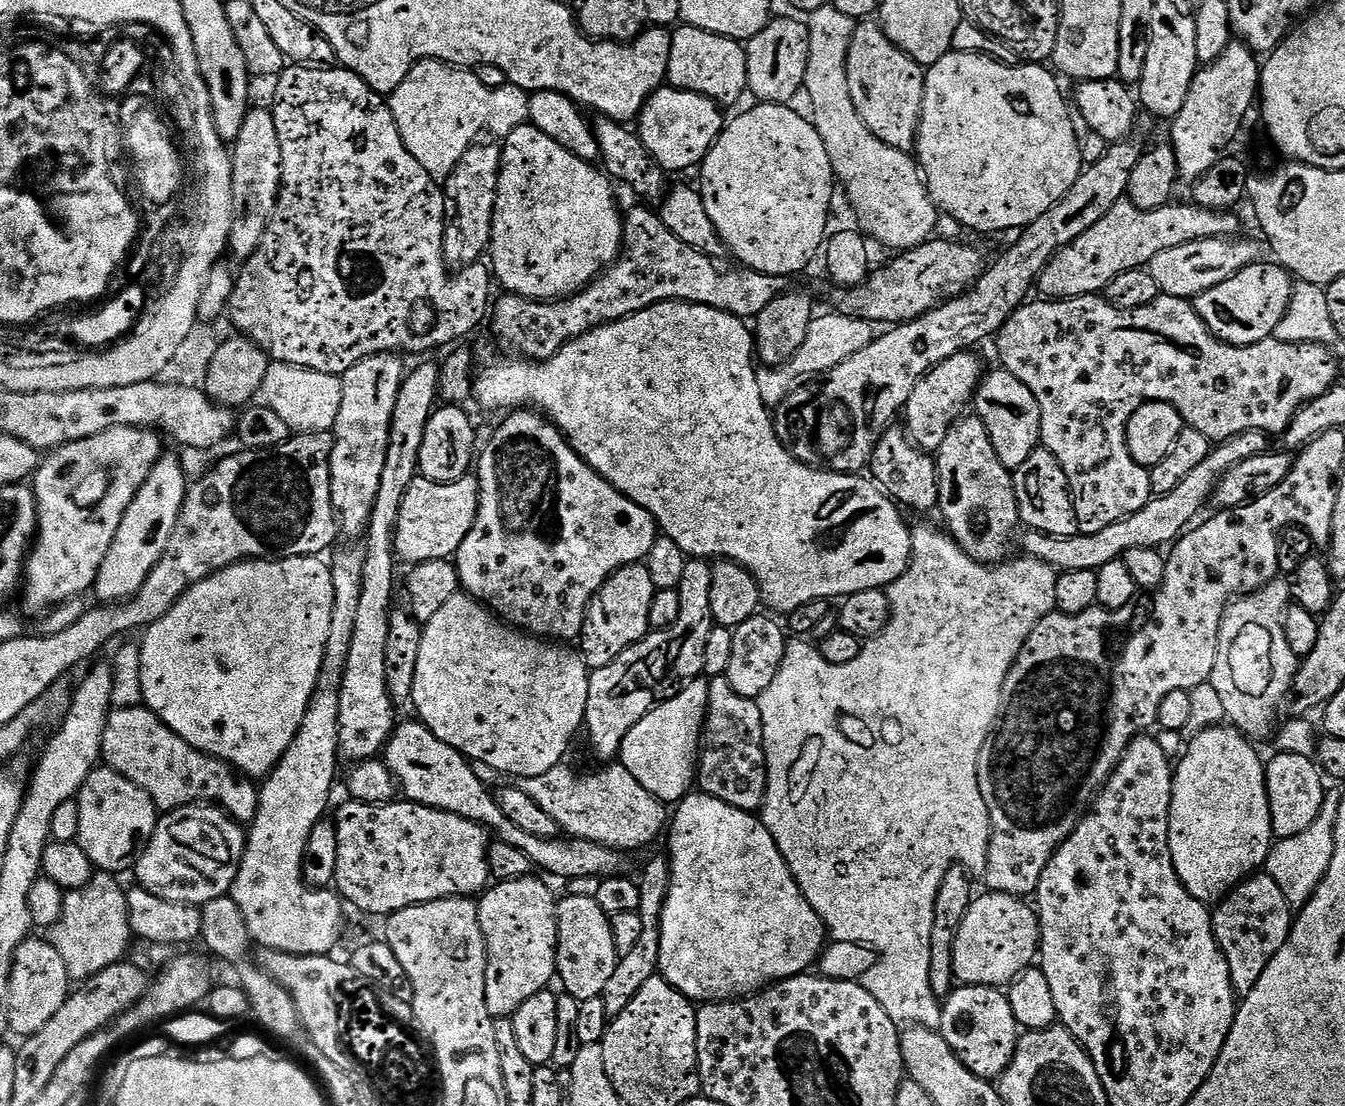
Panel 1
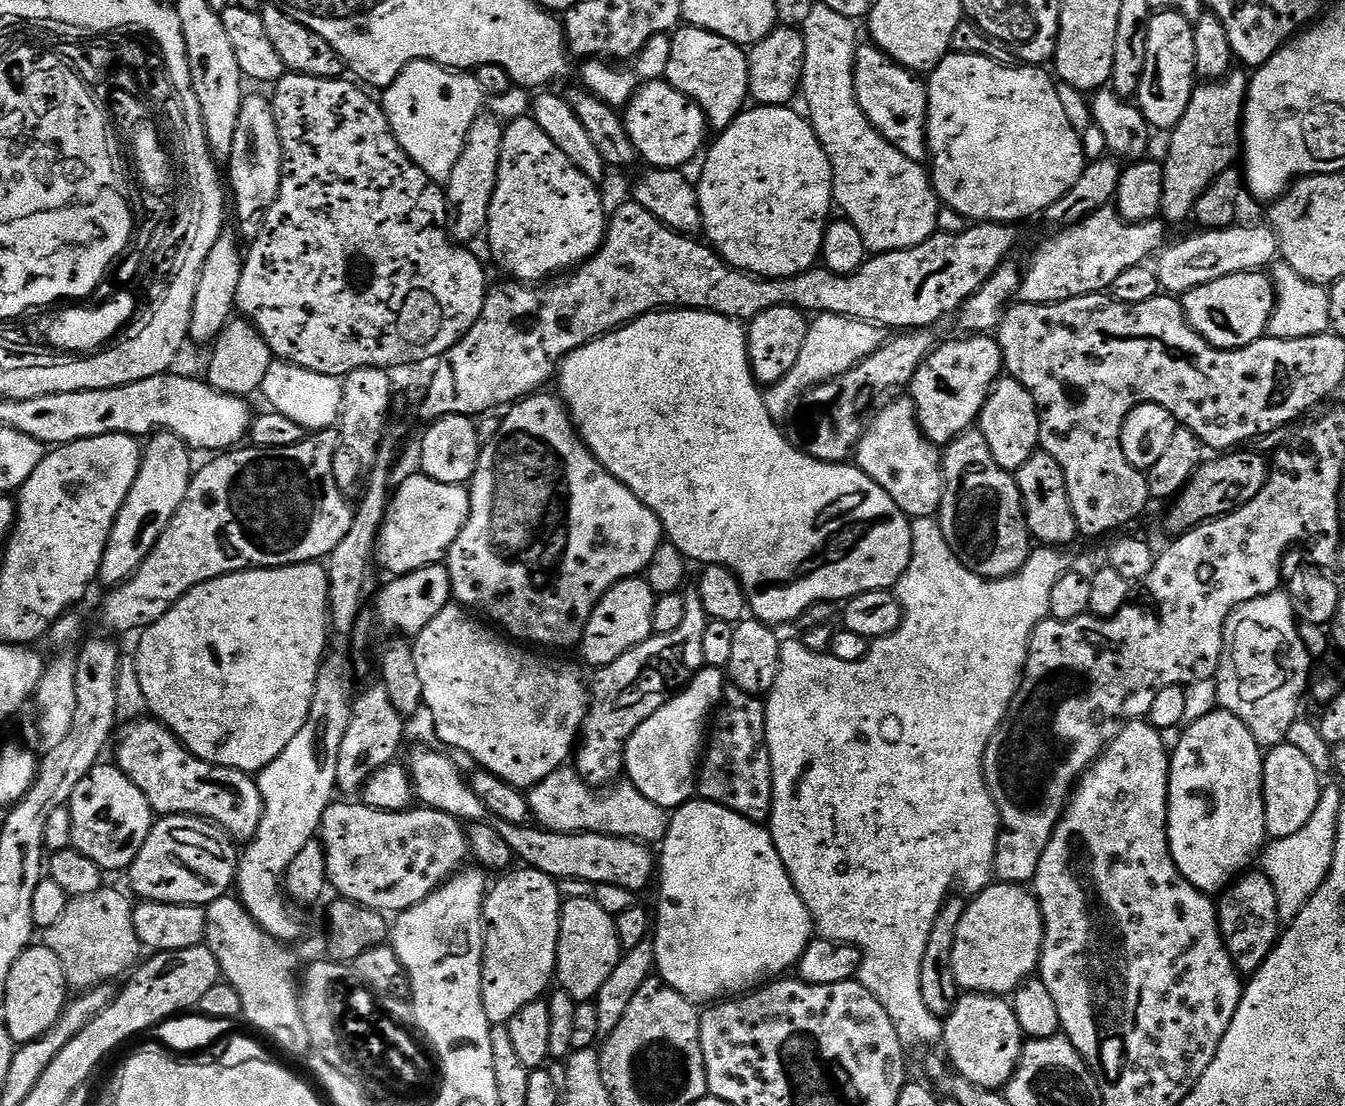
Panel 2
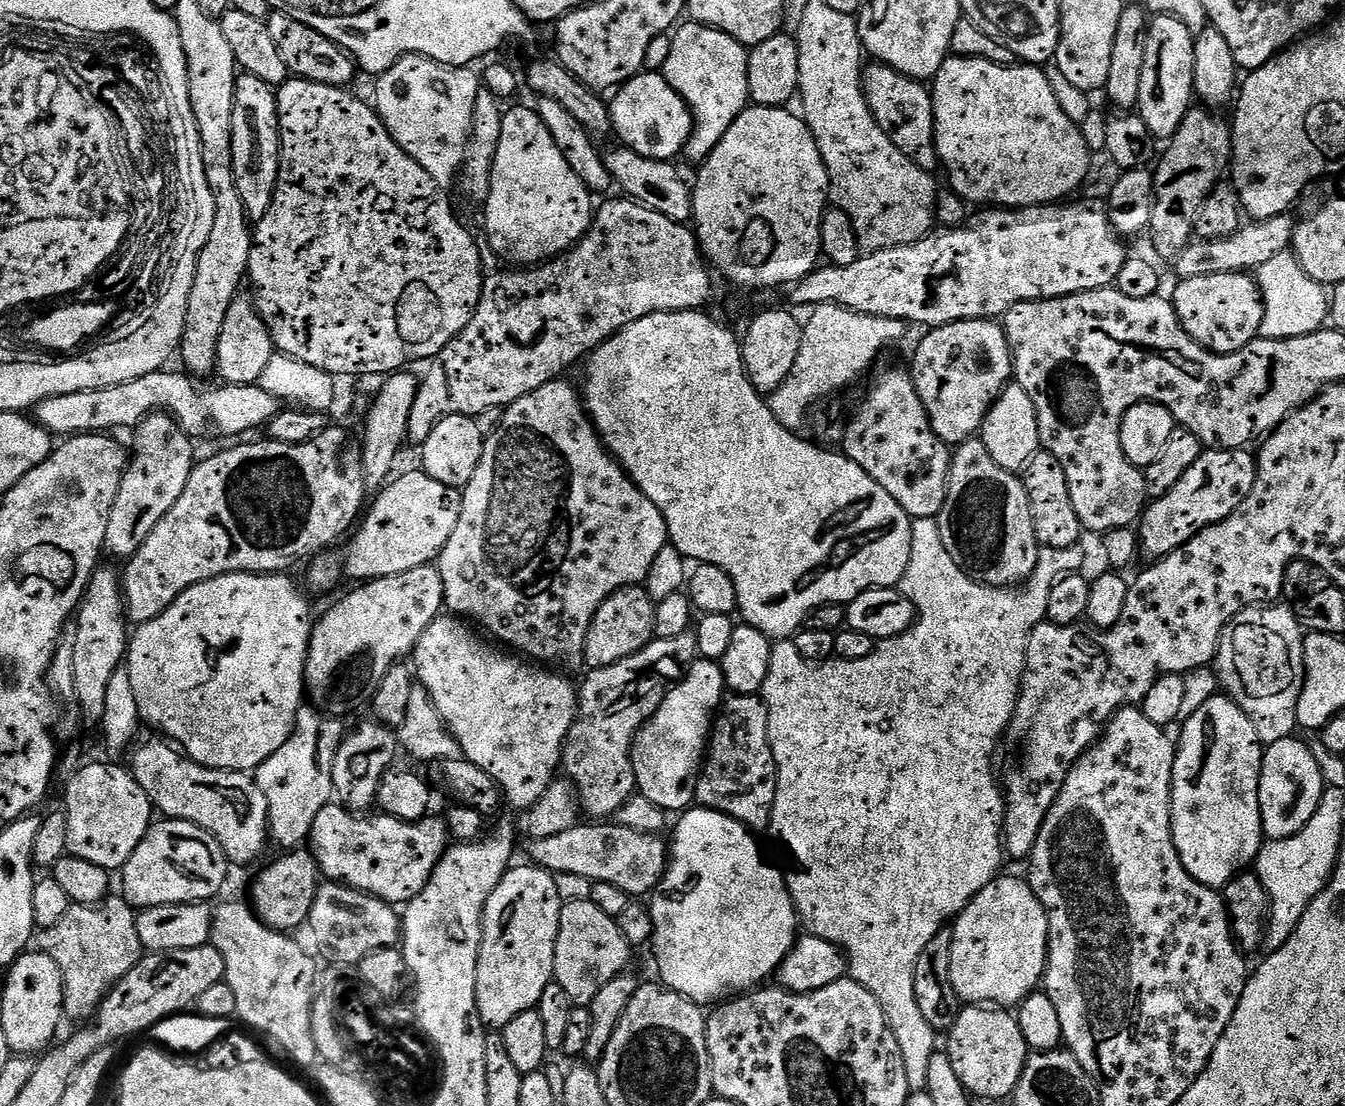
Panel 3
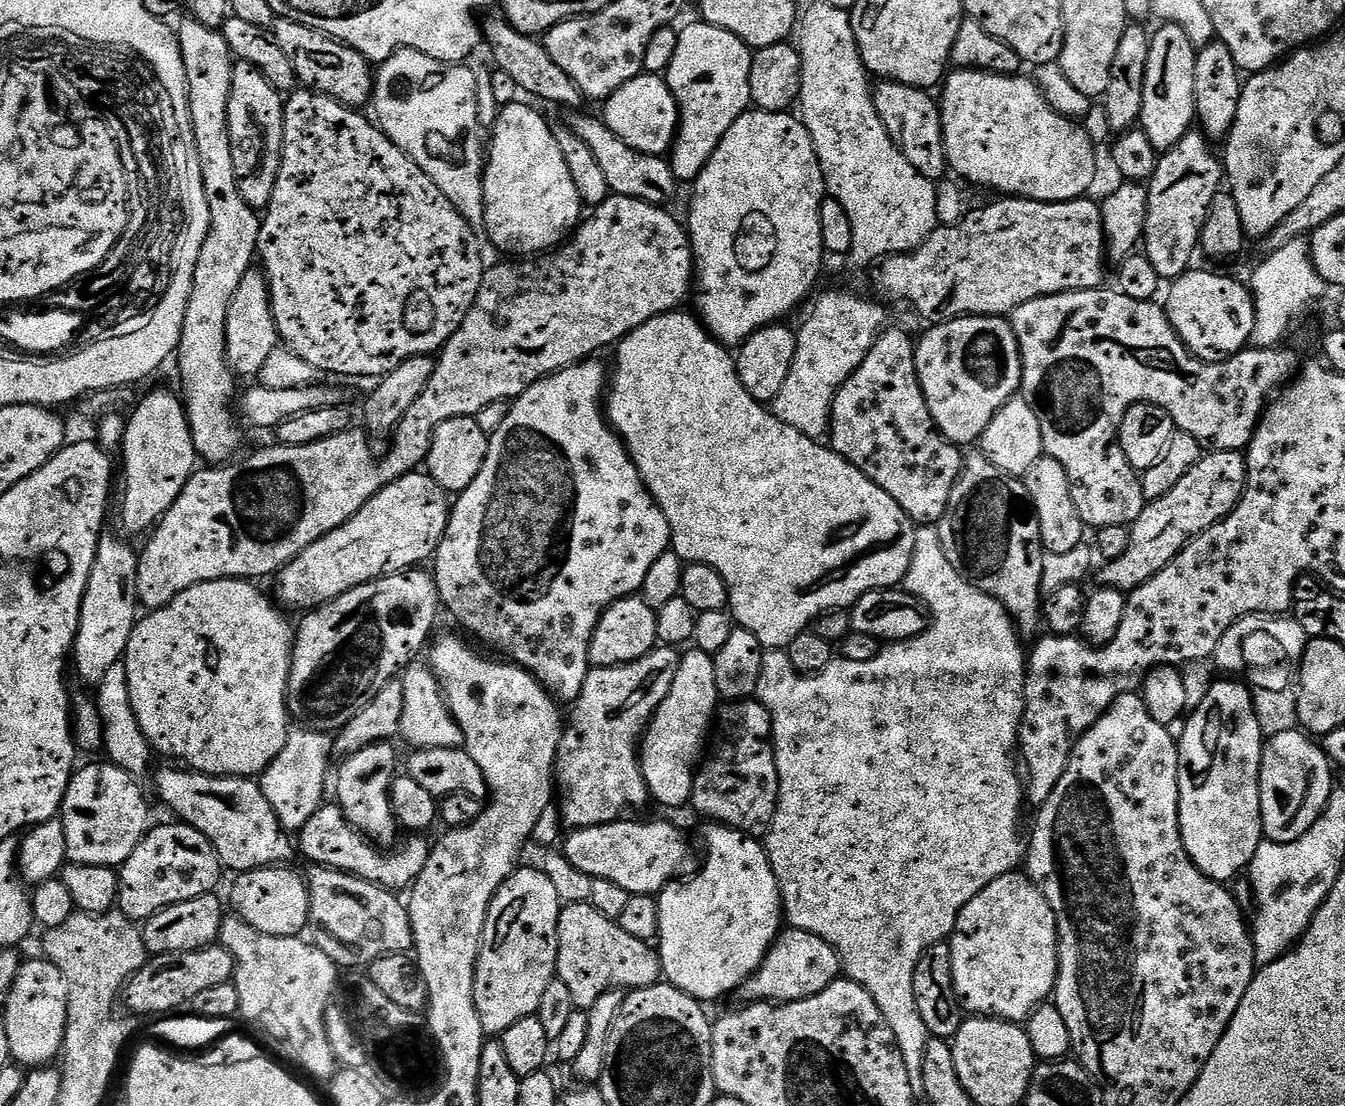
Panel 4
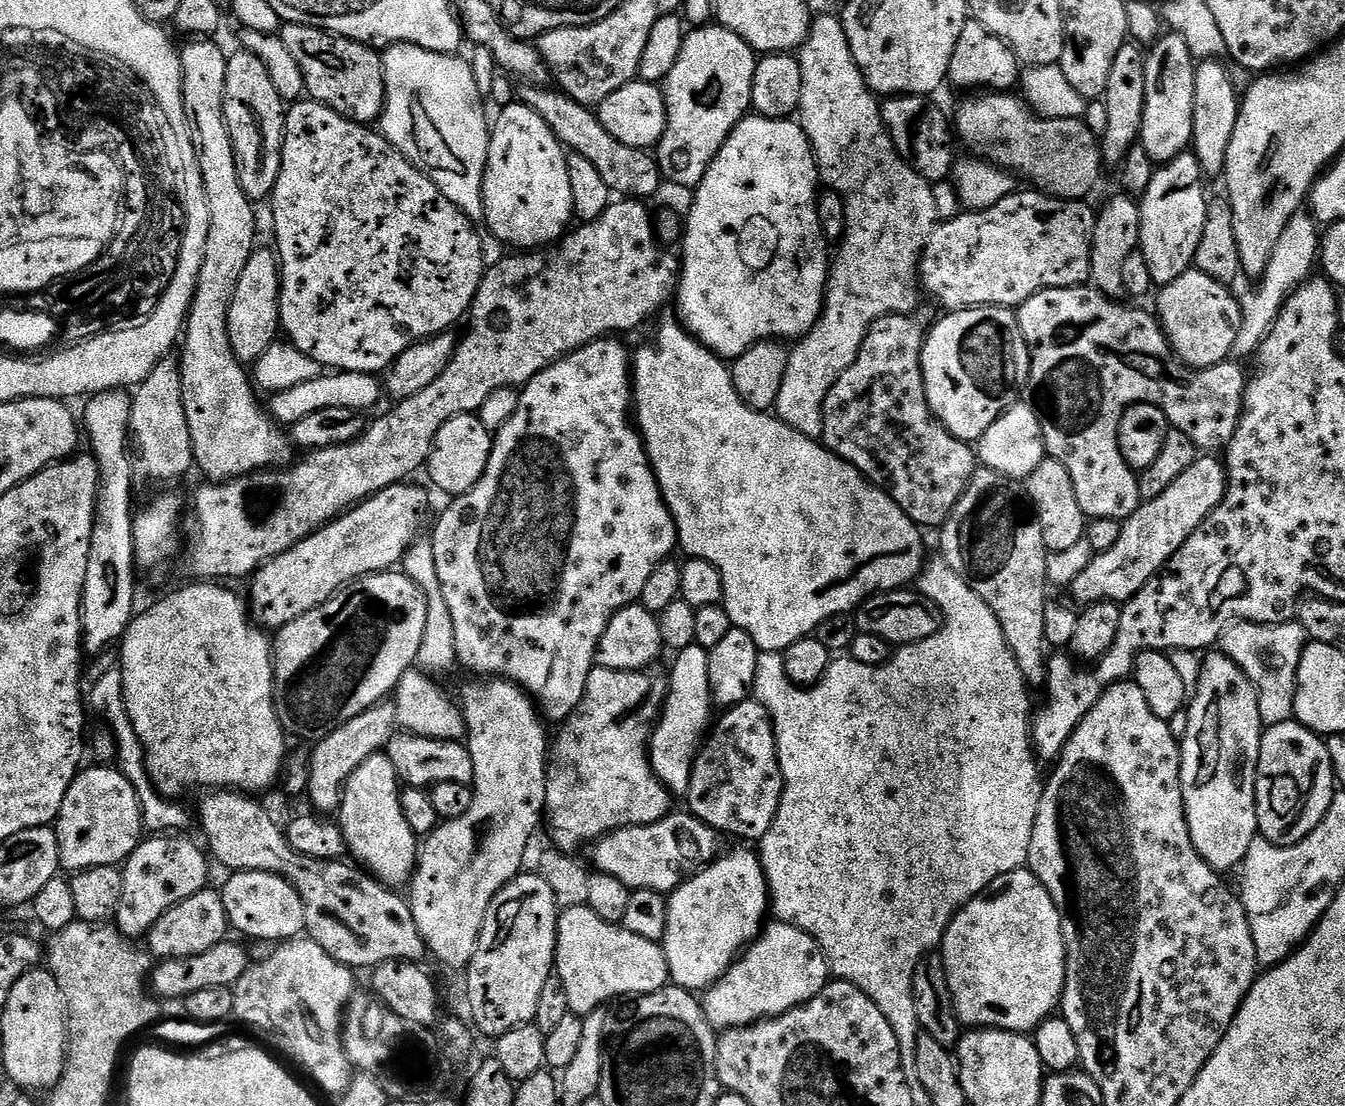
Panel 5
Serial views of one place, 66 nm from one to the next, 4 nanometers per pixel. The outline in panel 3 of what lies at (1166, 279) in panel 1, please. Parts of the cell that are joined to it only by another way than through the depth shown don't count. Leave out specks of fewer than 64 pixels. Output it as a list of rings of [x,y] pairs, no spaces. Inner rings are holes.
[[[1285,214],[1269,220],[1245,223],[1230,238],[1222,240],[1197,239],[1189,244],[1186,250],[1182,250],[1182,254],[1174,261],[1177,277],[1189,280],[1210,274],[1251,273],[1260,268],[1262,262],[1267,262],[1268,259],[1274,258],[1277,254],[1291,249],[1297,223],[1297,217]]]

